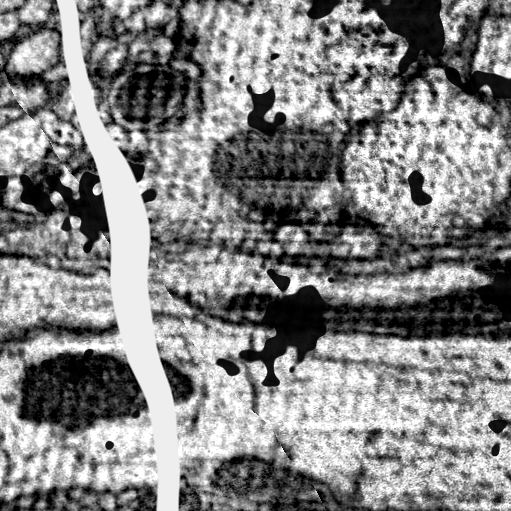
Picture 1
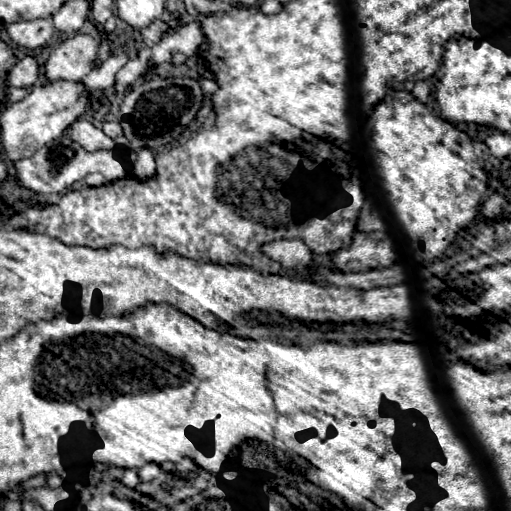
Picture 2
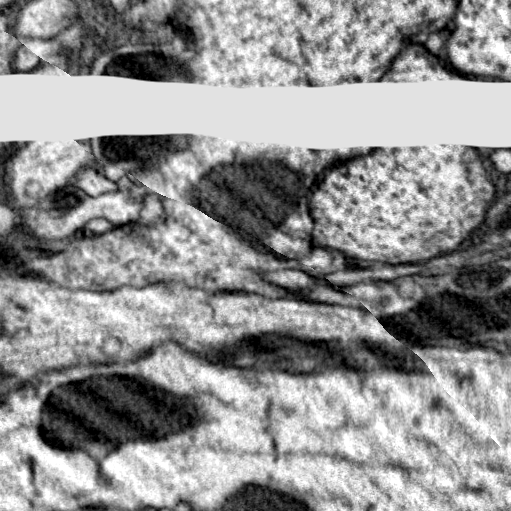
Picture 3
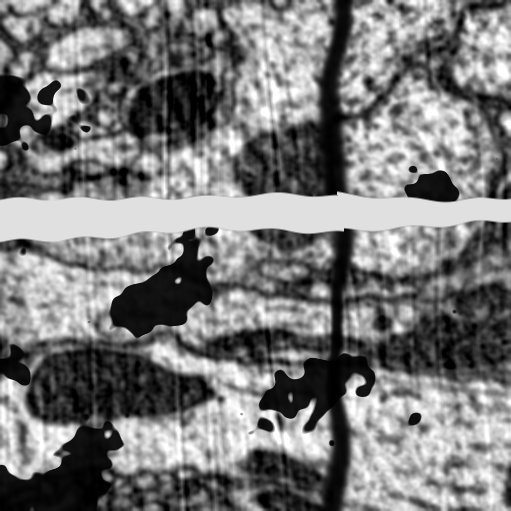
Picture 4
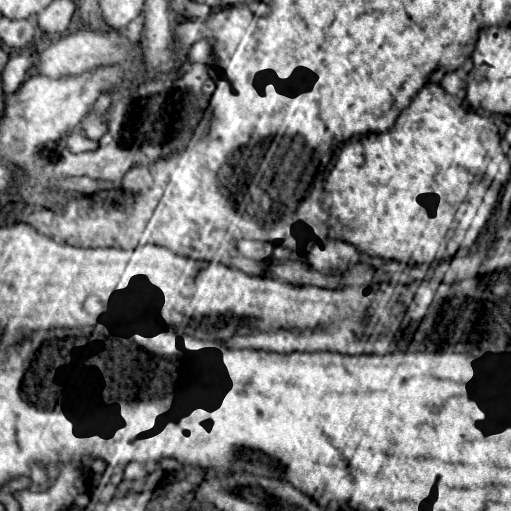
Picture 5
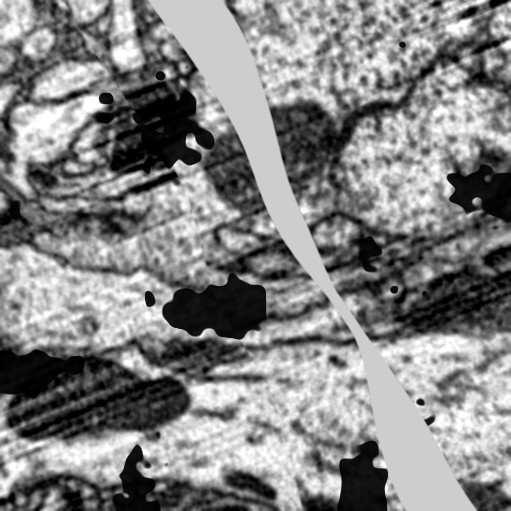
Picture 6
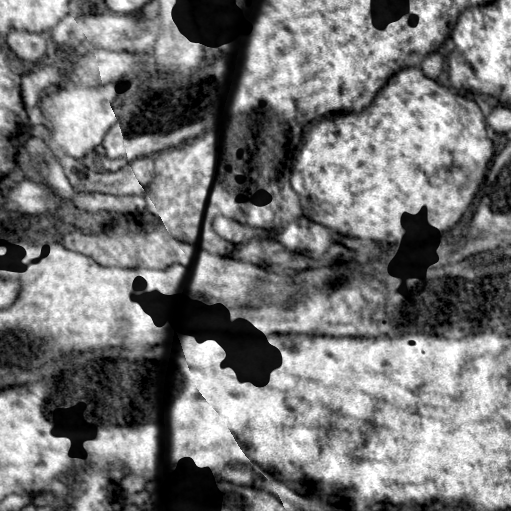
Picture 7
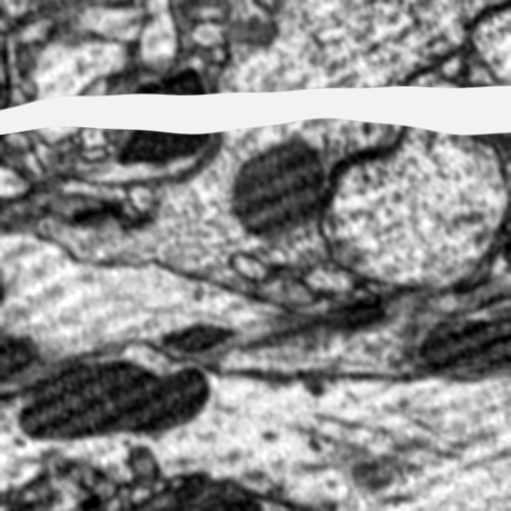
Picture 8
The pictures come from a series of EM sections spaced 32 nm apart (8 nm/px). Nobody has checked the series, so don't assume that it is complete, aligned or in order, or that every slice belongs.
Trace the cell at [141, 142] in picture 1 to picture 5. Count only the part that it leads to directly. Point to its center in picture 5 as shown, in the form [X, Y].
[138, 178]

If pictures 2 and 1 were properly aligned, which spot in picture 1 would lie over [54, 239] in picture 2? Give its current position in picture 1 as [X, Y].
[39, 260]

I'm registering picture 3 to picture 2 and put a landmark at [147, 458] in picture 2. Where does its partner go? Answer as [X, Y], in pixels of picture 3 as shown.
[146, 505]

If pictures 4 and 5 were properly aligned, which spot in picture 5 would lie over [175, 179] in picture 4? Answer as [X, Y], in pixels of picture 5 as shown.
[162, 191]

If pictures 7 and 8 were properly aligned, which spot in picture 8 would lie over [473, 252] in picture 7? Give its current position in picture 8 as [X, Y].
[492, 298]

